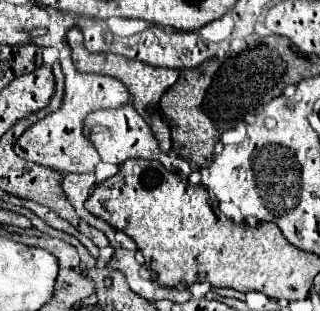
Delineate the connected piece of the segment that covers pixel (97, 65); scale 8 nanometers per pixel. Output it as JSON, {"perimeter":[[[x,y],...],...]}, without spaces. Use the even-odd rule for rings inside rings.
{"perimeter":[[[72,27],[68,33],[66,33],[66,39],[68,39],[68,45],[72,47],[72,61],[76,65],[78,71],[82,73],[100,73],[100,75],[110,75],[118,81],[122,81],[126,85],[126,89],[132,93],[132,103],[134,103],[134,109],[140,113],[142,119],[146,119],[146,123],[150,125],[150,129],[154,131],[154,137],[158,139],[160,143],[160,149],[164,153],[170,151],[172,147],[172,139],[170,139],[170,127],[168,123],[164,121],[162,113],[160,113],[160,97],[164,95],[164,91],[176,83],[178,79],[178,69],[168,69],[168,67],[152,67],[152,65],[146,65],[146,63],[140,63],[140,61],[134,61],[134,59],[128,59],[128,57],[122,57],[122,55],[114,55],[114,53],[88,53],[88,49],[84,47],[82,43],[82,31],[78,27]]]}

